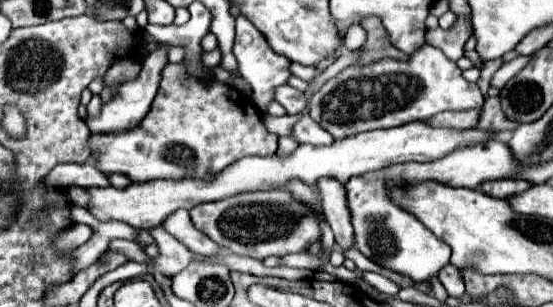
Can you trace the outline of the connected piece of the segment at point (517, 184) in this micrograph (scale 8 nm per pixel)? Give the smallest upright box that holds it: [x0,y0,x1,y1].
[481,178,531,198]

